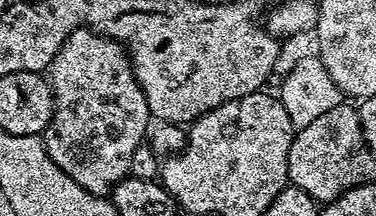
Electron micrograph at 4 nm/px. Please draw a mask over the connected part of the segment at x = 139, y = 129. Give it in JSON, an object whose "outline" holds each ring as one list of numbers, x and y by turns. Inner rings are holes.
{"outline":[[75,29,54,55,46,76,52,86,54,111,42,134,44,150,78,187,86,187,86,191,99,197,111,194,113,187,129,176,130,155,134,155,150,129,146,95,142,95,138,79,132,73,127,49,97,30]]}

